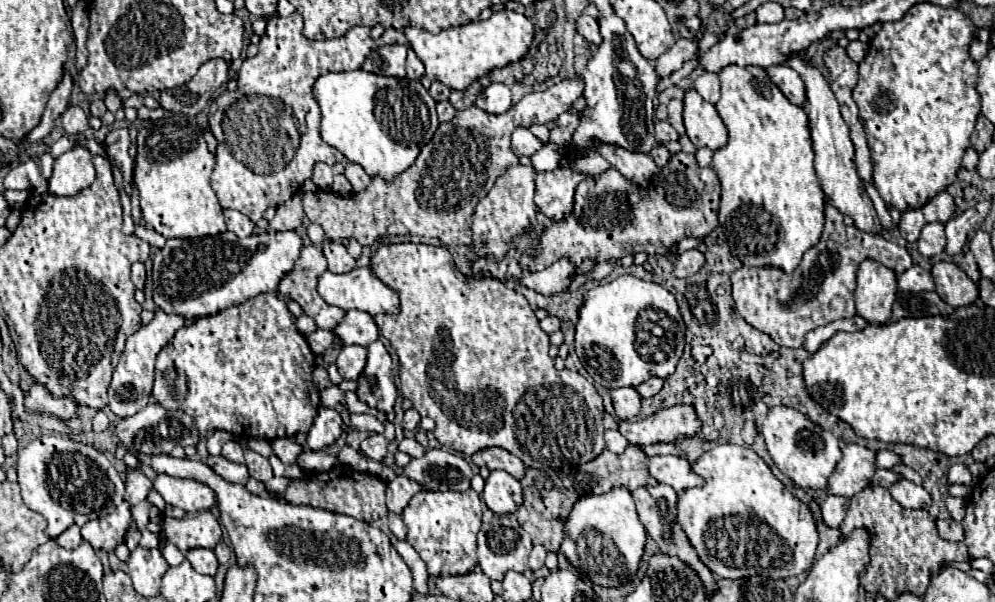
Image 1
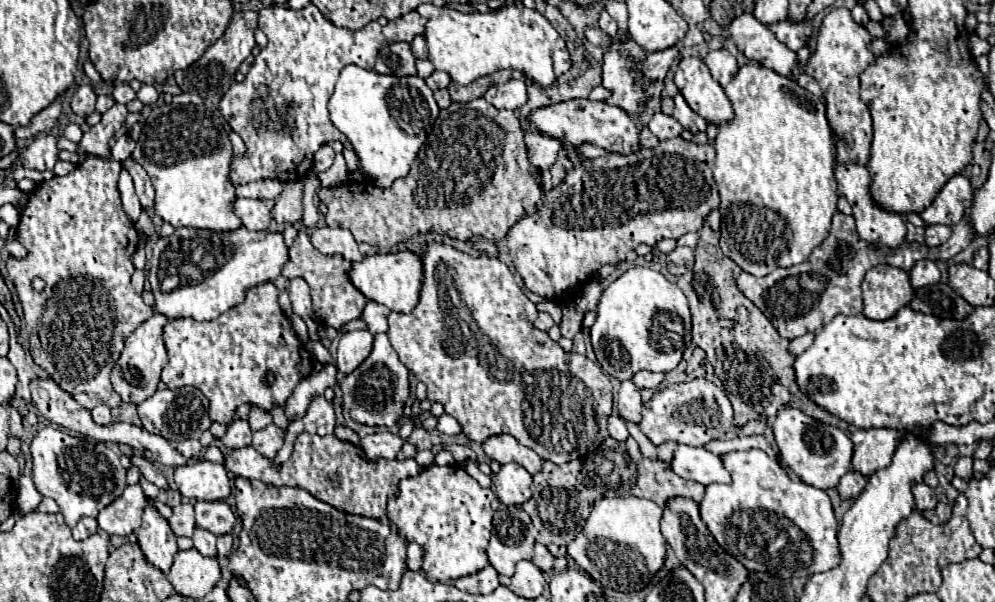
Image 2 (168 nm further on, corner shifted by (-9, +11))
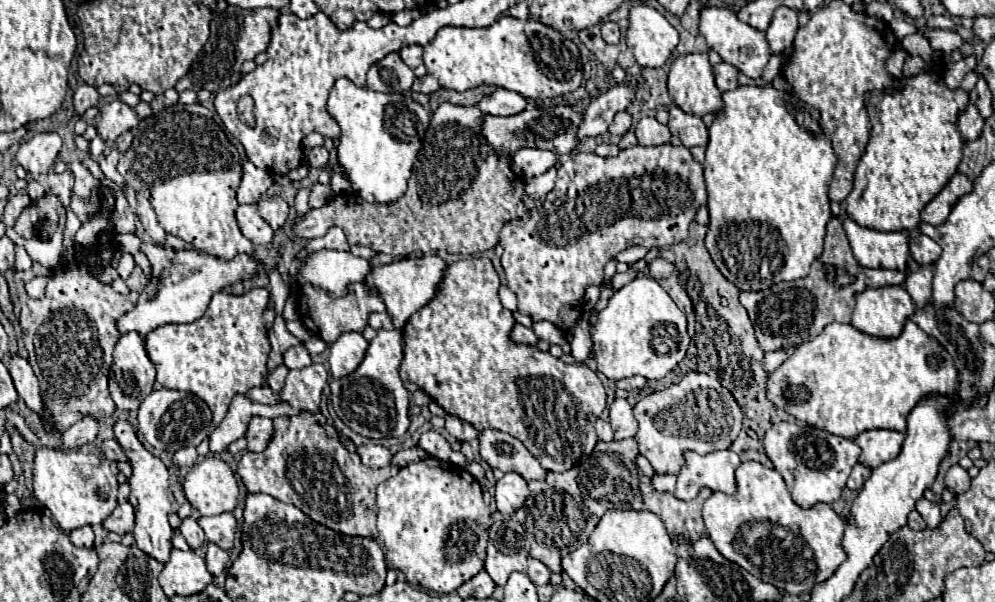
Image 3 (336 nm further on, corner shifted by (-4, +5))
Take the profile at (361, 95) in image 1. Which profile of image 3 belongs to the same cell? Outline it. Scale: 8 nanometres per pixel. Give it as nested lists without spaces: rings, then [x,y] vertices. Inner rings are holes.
[[[347,78],[335,82],[327,108],[341,126],[337,160],[353,192],[371,204],[389,204],[401,198],[429,126],[429,112],[407,94],[383,94],[359,88]]]

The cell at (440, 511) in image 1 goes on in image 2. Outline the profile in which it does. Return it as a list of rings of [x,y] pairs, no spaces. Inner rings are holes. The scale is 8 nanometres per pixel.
[[[432,464],[418,476],[402,480],[398,488],[400,494],[388,502],[388,518],[408,542],[416,542],[426,548],[422,570],[430,578],[448,582],[474,574],[488,564],[486,546],[494,516],[494,510],[490,508],[494,492],[490,488],[482,488],[458,464]]]

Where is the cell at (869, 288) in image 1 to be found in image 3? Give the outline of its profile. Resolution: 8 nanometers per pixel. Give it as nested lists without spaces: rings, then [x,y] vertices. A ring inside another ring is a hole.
[[[885,286],[865,290],[857,296],[851,324],[869,336],[897,338],[913,312],[915,304],[905,288]]]

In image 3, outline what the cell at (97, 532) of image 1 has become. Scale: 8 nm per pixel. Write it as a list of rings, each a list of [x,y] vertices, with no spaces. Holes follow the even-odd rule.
[[[129,502],[119,504],[113,514],[103,522],[103,526],[111,532],[117,532],[119,536],[125,536],[129,532],[133,532],[135,526],[135,514],[133,514],[133,506]]]

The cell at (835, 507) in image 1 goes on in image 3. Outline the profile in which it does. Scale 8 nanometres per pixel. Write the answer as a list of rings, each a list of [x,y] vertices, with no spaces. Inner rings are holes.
[[[855,464],[855,466],[853,466],[853,472],[851,472],[849,480],[847,480],[847,488],[859,490],[859,488],[865,484],[865,480],[869,478],[869,474],[871,474],[871,468],[869,468],[869,466],[865,466],[865,464]]]

